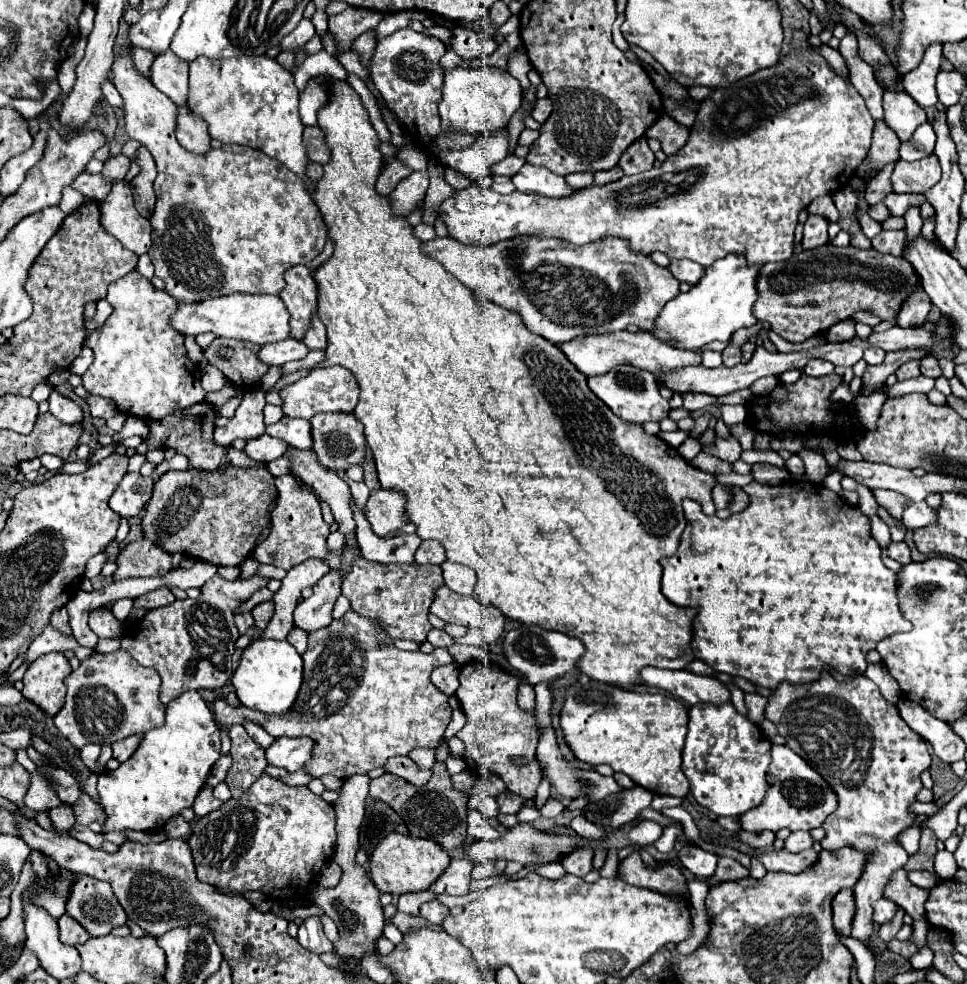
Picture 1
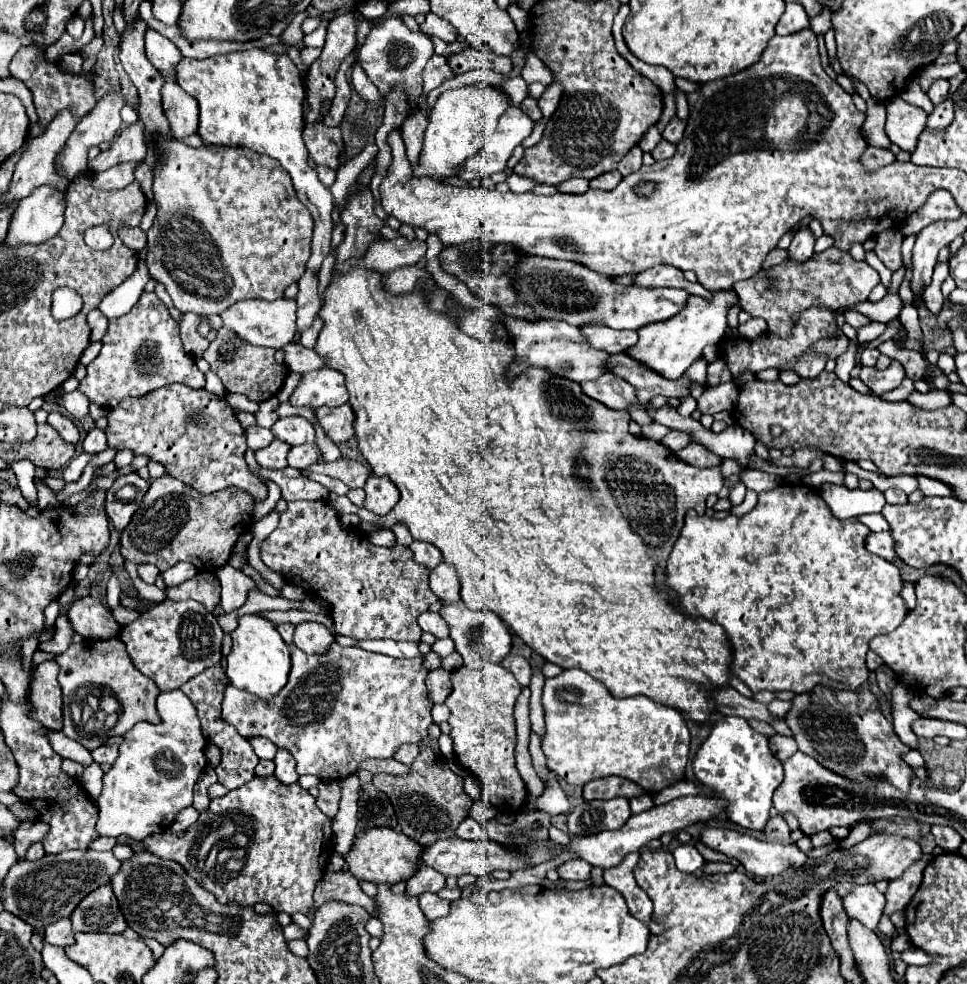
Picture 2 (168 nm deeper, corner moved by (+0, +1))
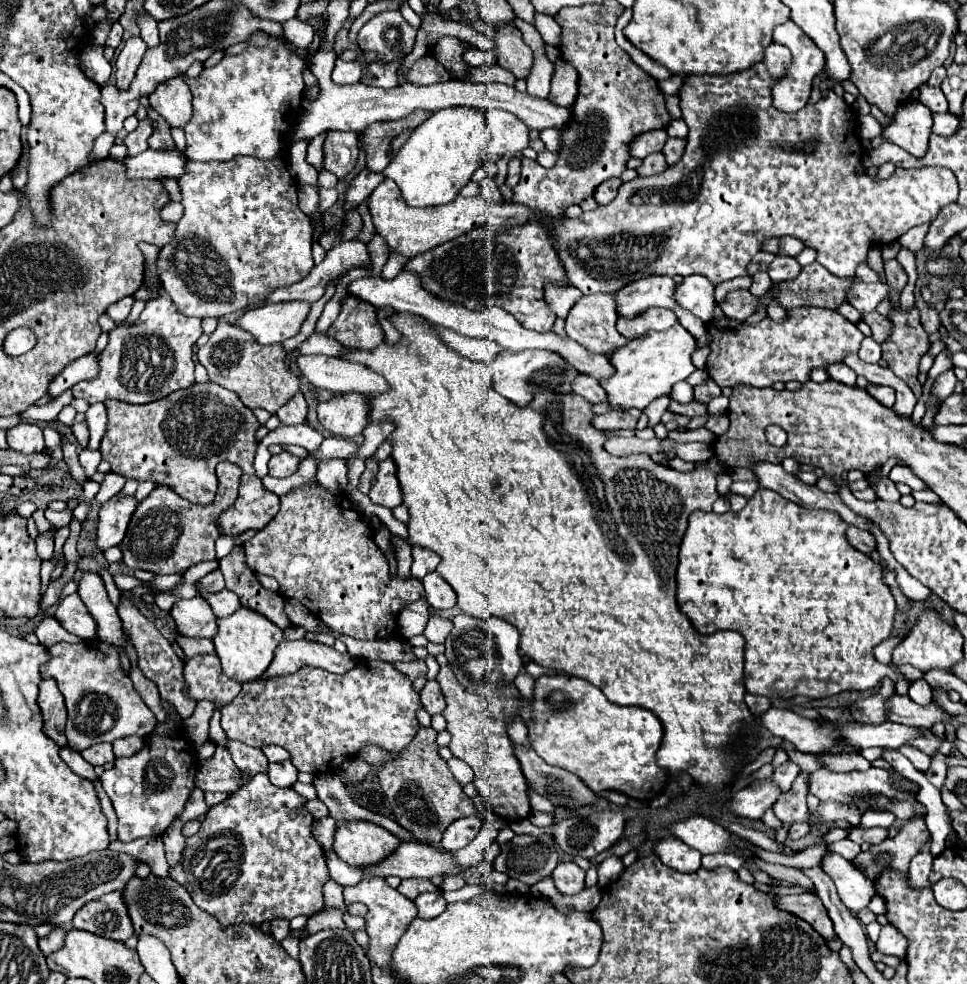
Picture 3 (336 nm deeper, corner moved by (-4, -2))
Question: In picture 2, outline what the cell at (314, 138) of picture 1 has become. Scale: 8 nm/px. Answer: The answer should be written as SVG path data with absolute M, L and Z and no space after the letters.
M323 121L307 125L303 131L303 141L309 149L309 157L317 165L331 169L339 167L339 157L343 153L343 137L339 127L327 127Z

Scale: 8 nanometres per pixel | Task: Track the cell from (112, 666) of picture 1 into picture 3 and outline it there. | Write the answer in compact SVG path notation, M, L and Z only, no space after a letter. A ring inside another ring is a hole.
M59 642L55 646L49 646L47 650L49 662L41 666L41 676L53 678L65 698L65 706L69 712L65 736L73 750L81 752L93 744L113 742L117 738L133 734L143 738L151 734L157 720L143 704L139 694L133 690L131 678L123 674L117 650L113 650L113 646L93 642ZM95 646L99 646L99 650L95 650Z

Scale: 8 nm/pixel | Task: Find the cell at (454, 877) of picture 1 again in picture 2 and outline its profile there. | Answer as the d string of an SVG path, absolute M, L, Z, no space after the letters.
M421 867L417 871L417 875L413 875L409 881L407 881L407 895L415 895L419 897L421 893L437 893L441 891L447 883L447 877L441 875L439 871L433 871L431 867Z

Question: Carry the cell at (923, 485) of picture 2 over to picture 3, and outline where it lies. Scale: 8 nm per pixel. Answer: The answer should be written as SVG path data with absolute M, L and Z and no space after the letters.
M901 464L893 466L891 472L889 472L889 478L891 478L893 482L907 484L911 490L927 490L927 484L925 484L923 480L919 480L919 478L911 472L909 466L901 466Z

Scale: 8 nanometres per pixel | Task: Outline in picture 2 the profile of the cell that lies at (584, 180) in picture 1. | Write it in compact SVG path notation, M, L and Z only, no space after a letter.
M571 179L571 181L557 185L557 191L561 191L561 193L585 193L587 189L589 189L587 179Z

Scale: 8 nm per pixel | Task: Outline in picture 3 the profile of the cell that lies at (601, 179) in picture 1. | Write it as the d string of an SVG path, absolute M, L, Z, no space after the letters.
M609 178L601 186L597 186L593 198L597 200L597 204L609 204L611 198L617 194L619 186L621 186L621 178Z

